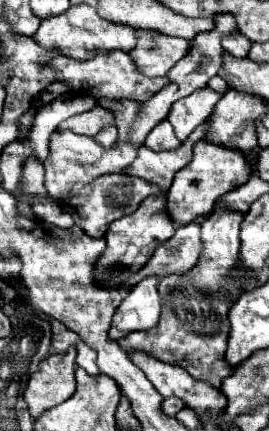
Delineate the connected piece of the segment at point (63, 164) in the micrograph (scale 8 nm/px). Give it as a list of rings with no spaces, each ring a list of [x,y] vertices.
[[[99,99],[99,105],[109,109],[113,113],[115,119],[115,127],[119,131],[117,143],[111,147],[103,147],[99,145],[93,137],[83,137],[83,135],[75,135],[71,131],[55,131],[51,135],[49,141],[49,157],[43,163],[45,165],[45,187],[51,195],[53,201],[57,203],[65,203],[67,199],[75,197],[75,193],[79,193],[83,187],[91,185],[91,181],[95,181],[101,175],[107,173],[125,173],[127,167],[135,161],[137,151],[141,145],[133,143],[129,137],[131,125],[135,123],[141,103],[139,101],[129,101],[129,99],[121,99],[121,101],[111,101],[111,99]]]

